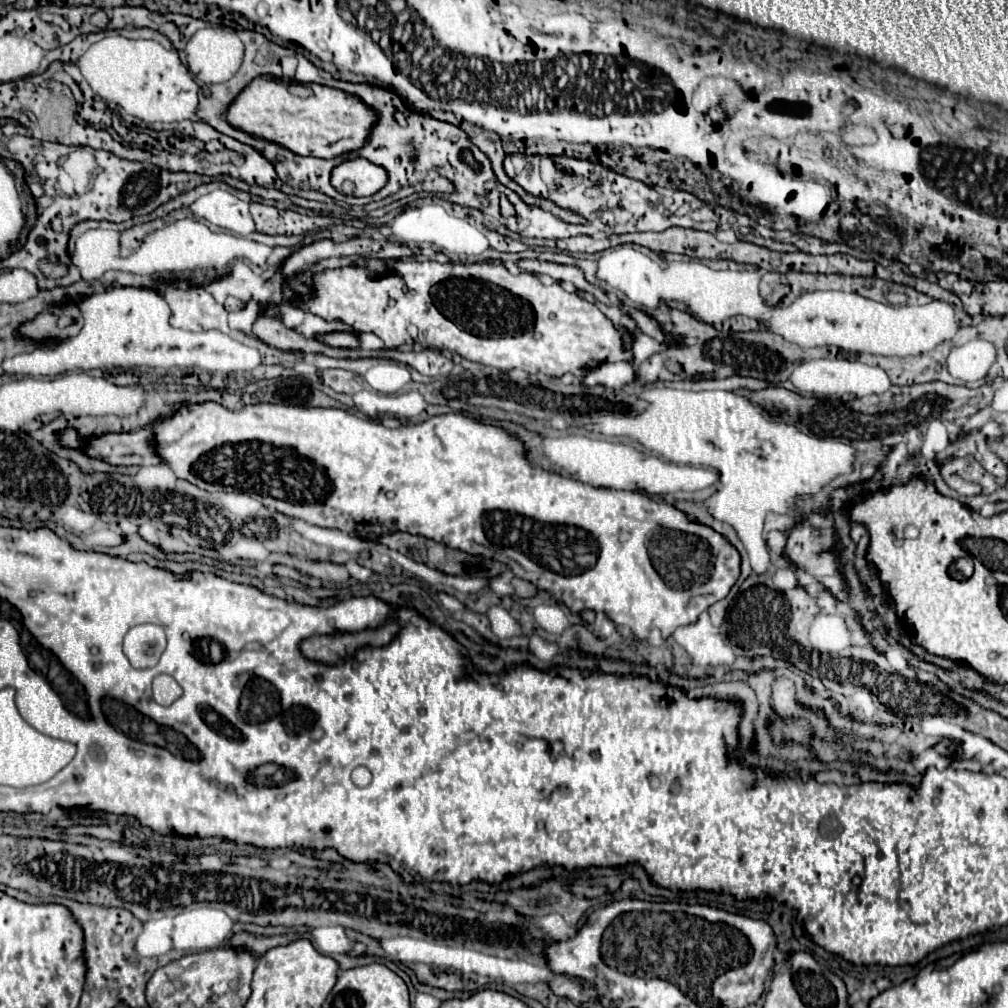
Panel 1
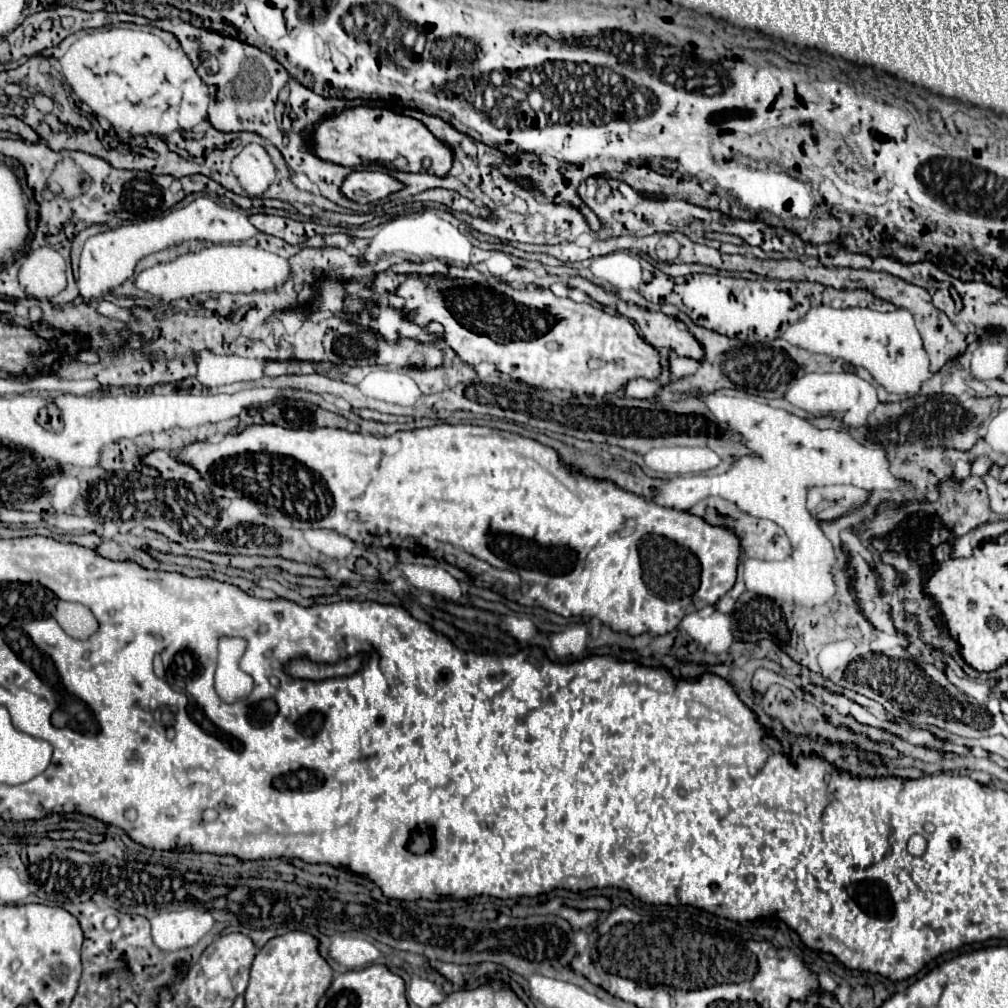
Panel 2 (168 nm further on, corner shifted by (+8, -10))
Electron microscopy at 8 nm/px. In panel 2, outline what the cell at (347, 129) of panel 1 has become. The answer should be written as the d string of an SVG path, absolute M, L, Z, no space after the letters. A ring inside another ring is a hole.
M360 105L320 117L312 127L306 149L322 161L346 167L382 165L386 169L432 175L446 175L452 167L452 151L444 143L438 143L422 123L384 107Z

